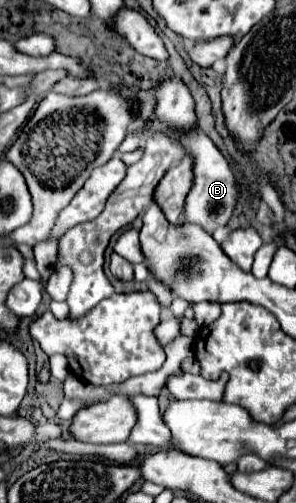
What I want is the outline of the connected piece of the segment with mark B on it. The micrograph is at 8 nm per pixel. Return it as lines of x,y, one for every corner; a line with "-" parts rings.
194,129
188,137
182,137
180,143
184,145
186,151
194,155
194,185
186,197
186,207
184,207
184,221
200,225
206,233
214,233
218,227
228,225
240,191
238,191
238,179
228,163
228,159
216,149
216,145
200,131

